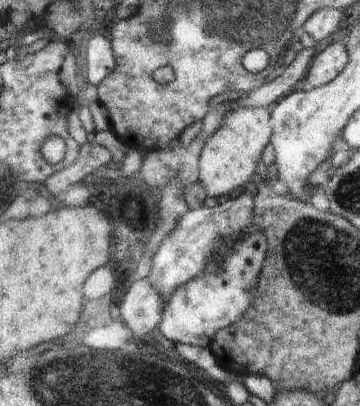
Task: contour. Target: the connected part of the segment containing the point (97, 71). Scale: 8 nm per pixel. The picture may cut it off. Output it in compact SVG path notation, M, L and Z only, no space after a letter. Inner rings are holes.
M95 29L88 41L84 80L97 86L115 68L111 40L106 30Z

